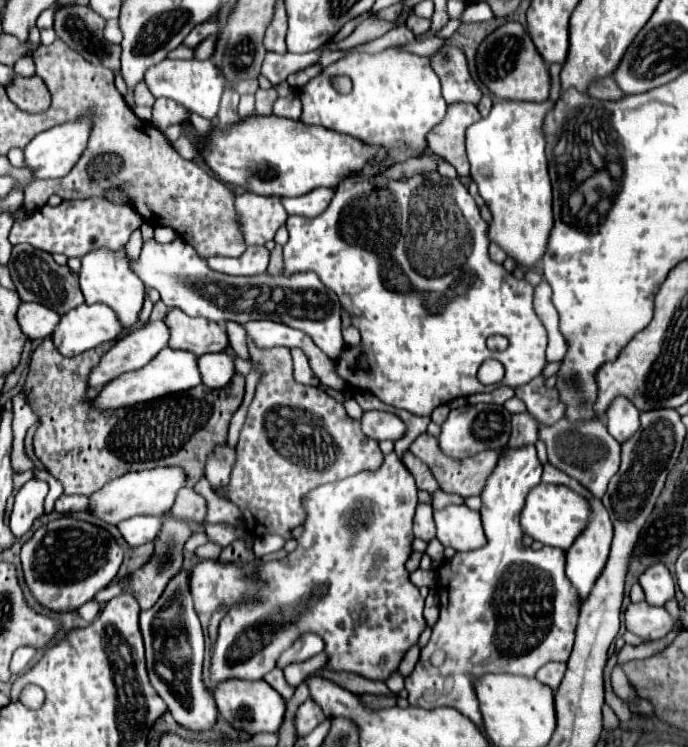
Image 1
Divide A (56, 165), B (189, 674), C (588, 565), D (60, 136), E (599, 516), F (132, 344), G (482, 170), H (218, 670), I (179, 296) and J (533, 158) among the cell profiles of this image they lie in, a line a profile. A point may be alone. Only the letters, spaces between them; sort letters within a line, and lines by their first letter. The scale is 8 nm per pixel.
A D
B
C E
F
G J
H
I

